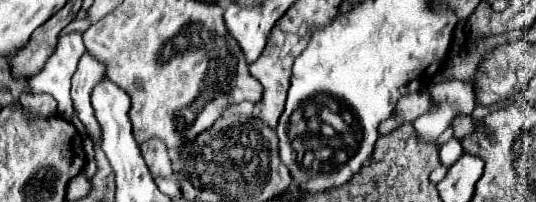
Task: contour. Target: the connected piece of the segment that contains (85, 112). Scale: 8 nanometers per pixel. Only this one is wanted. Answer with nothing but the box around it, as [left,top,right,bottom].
[71,53,107,141]

